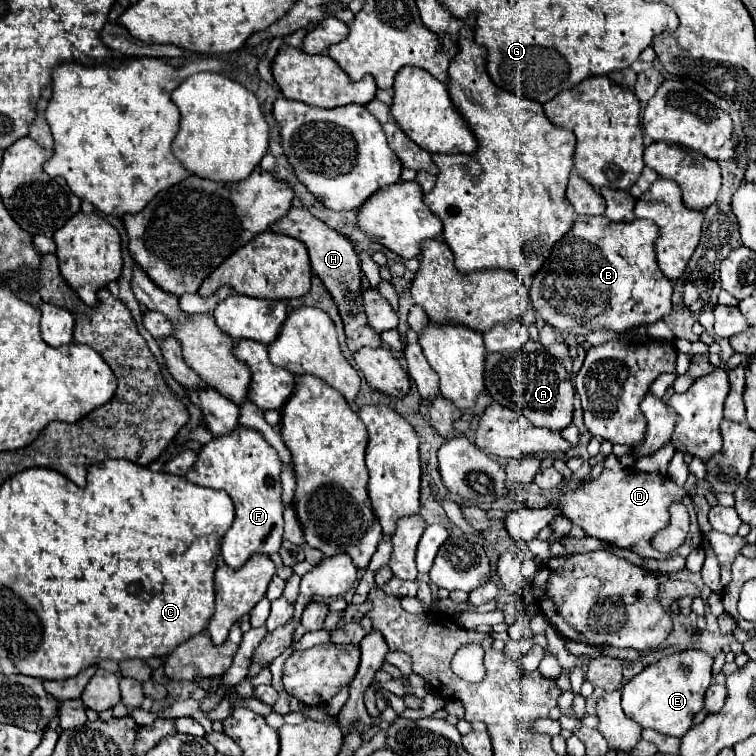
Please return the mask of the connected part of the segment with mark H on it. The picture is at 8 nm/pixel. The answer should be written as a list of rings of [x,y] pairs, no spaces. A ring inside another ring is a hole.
[[[290,208],[290,214],[280,218],[278,222],[274,222],[270,230],[278,232],[278,234],[292,236],[292,238],[298,238],[300,242],[306,244],[308,254],[310,254],[310,262],[312,262],[312,270],[324,282],[326,290],[334,298],[334,302],[338,306],[338,312],[342,316],[348,350],[356,352],[364,346],[378,348],[382,344],[382,340],[380,340],[380,334],[376,330],[372,330],[372,326],[368,324],[368,316],[364,312],[364,302],[362,302],[364,288],[362,288],[362,282],[360,282],[360,278],[362,278],[360,260],[358,260],[352,244],[348,242],[348,238],[344,238],[336,230],[328,228],[322,220],[312,216],[306,208]]]

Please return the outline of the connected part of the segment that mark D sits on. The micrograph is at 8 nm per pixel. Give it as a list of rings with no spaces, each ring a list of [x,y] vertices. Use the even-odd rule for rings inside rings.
[[[610,454],[610,456],[606,456],[604,472],[598,478],[586,482],[584,488],[570,492],[564,498],[560,498],[558,506],[560,506],[562,514],[572,520],[572,524],[586,530],[586,536],[604,540],[608,544],[616,544],[620,548],[628,548],[628,550],[640,554],[642,558],[666,560],[666,558],[672,558],[674,554],[686,556],[690,552],[690,546],[694,550],[702,542],[702,532],[698,530],[696,514],[690,508],[690,520],[692,520],[690,534],[678,550],[674,550],[670,554],[660,554],[650,544],[650,540],[656,536],[656,532],[660,532],[668,526],[670,506],[674,502],[682,502],[684,494],[686,494],[686,490],[682,486],[678,486],[670,476],[648,474],[648,472],[628,474],[624,468],[620,468],[618,458],[614,454]]]

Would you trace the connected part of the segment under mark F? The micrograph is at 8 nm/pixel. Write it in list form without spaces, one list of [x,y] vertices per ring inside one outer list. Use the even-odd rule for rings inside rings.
[[[238,426],[238,430],[232,434],[210,440],[200,450],[196,466],[192,466],[192,470],[186,474],[192,484],[220,488],[234,502],[236,518],[222,540],[222,560],[232,570],[242,568],[254,554],[272,556],[280,552],[284,510],[280,496],[280,470],[282,462],[278,458],[278,452],[256,430]]]

